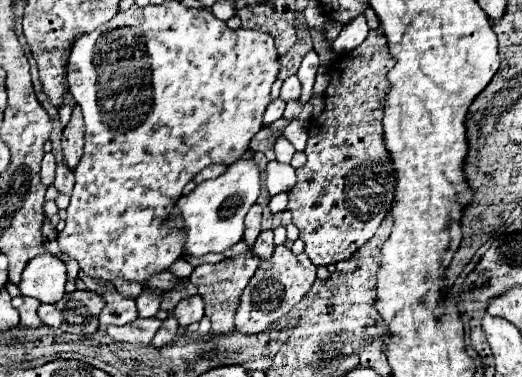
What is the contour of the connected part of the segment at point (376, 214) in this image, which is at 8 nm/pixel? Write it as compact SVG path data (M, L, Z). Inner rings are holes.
M370 30L368 38L348 52L340 56L340 64L334 64L330 70L330 84L324 92L324 112L314 118L308 126L308 142L304 154L308 162L296 170L296 184L288 192L288 210L292 212L292 222L300 230L300 240L306 244L306 254L316 266L336 264L352 256L364 242L368 242L386 212L392 208L394 188L396 188L396 172L390 158L390 152L384 146L384 130L382 130L382 108L384 108L384 92L388 88L386 74L394 66L394 60L388 52L388 42L382 30Z

